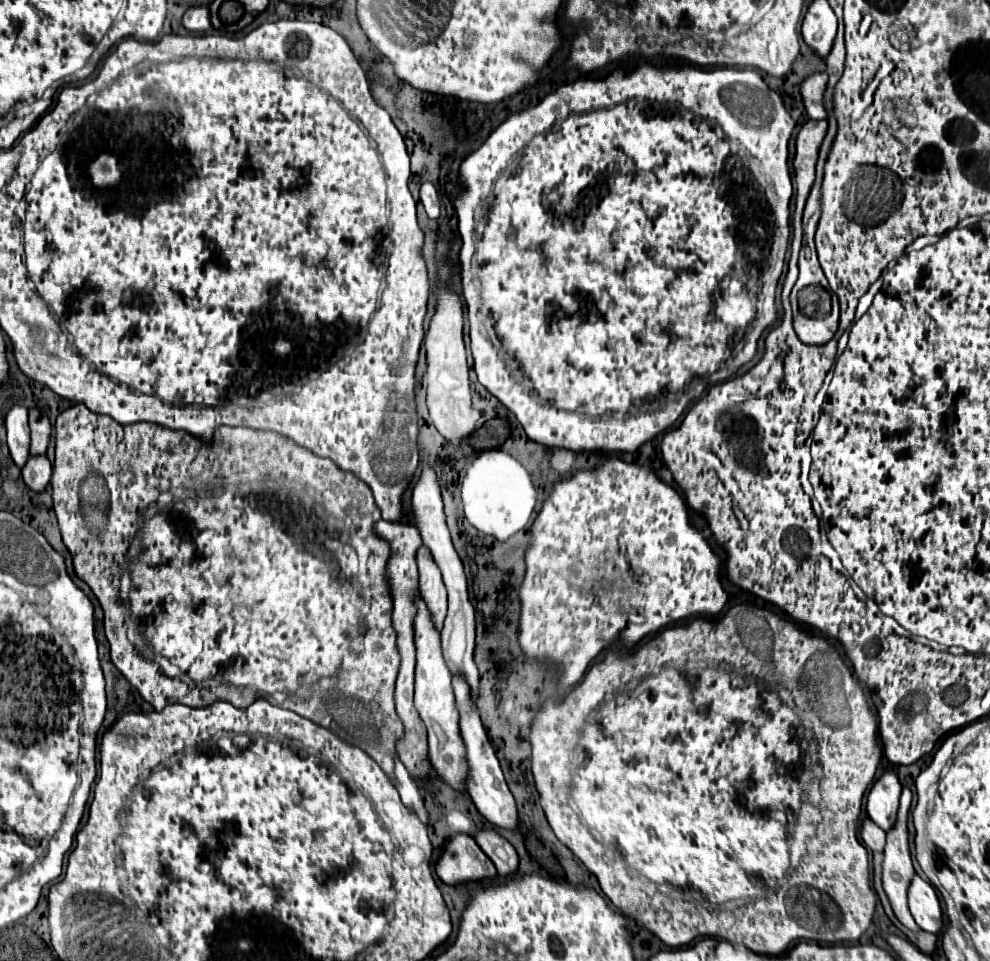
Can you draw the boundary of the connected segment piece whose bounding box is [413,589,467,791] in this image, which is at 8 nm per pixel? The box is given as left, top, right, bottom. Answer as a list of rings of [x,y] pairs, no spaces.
[[[419,589],[415,591],[415,607],[417,607],[417,615],[415,615],[415,647],[417,647],[417,671],[415,671],[415,709],[421,717],[421,721],[427,727],[429,733],[429,757],[433,767],[437,769],[437,773],[455,789],[465,791],[465,773],[467,767],[463,767],[463,741],[459,739],[459,715],[455,715],[455,697],[451,695],[451,673],[447,669],[447,663],[443,659],[443,649],[441,649],[441,631],[435,627],[433,615],[429,611],[429,607],[425,605]]]

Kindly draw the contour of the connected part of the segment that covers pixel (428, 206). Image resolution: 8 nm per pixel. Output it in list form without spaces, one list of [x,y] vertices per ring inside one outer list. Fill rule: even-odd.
[[[431,183],[421,185],[421,203],[431,219],[437,219],[441,214],[441,202],[438,190]]]

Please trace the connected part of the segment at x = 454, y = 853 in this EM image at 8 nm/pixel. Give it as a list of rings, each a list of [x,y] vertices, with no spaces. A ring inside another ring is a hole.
[[[455,833],[447,839],[445,849],[435,863],[435,871],[439,879],[449,885],[481,881],[497,875],[493,861],[467,833]]]

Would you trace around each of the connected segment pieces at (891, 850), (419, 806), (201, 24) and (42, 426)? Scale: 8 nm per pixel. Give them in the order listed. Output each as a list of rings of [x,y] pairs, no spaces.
[[[905,787],[901,793],[901,803],[899,803],[899,813],[897,813],[897,821],[895,825],[887,831],[887,845],[885,845],[885,861],[883,861],[883,889],[889,897],[889,903],[893,907],[893,913],[897,915],[897,919],[909,927],[911,931],[917,931],[917,923],[913,921],[909,907],[907,907],[907,889],[909,883],[915,875],[913,869],[913,861],[911,861],[911,853],[909,853],[909,833],[907,833],[907,819],[909,819],[909,809],[911,809],[911,789]]]
[[[395,757],[395,781],[397,781],[397,791],[401,795],[401,801],[407,807],[415,807],[415,811],[419,811],[419,819],[423,819],[423,823],[427,823],[427,809],[423,805],[423,799],[421,799],[417,785],[413,783],[409,771],[405,769],[405,765],[401,763],[399,757]]]
[[[189,7],[183,15],[183,27],[195,33],[203,33],[211,27],[209,9],[207,7]]]
[[[29,409],[29,427],[31,427],[31,453],[45,453],[51,435],[49,417],[39,409]]]

